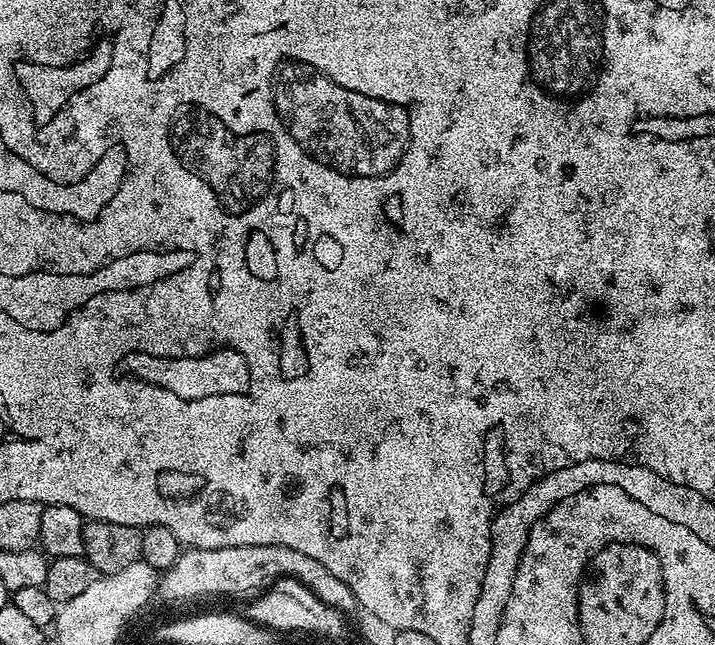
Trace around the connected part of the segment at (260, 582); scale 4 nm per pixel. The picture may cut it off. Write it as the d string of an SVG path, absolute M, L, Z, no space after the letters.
M238 546L237 548L188 548L181 551L180 557L170 566L167 572L159 577L155 595L162 598L168 604L176 604L179 600L196 600L199 596L229 596L232 600L244 600L251 602L256 597L268 591L277 580L297 580L302 586L306 586L316 595L323 604L341 613L347 614L352 607L357 607L358 597L352 592L350 586L346 586L344 580L336 577L326 564L310 558L308 554L298 554L296 548L290 546Z

